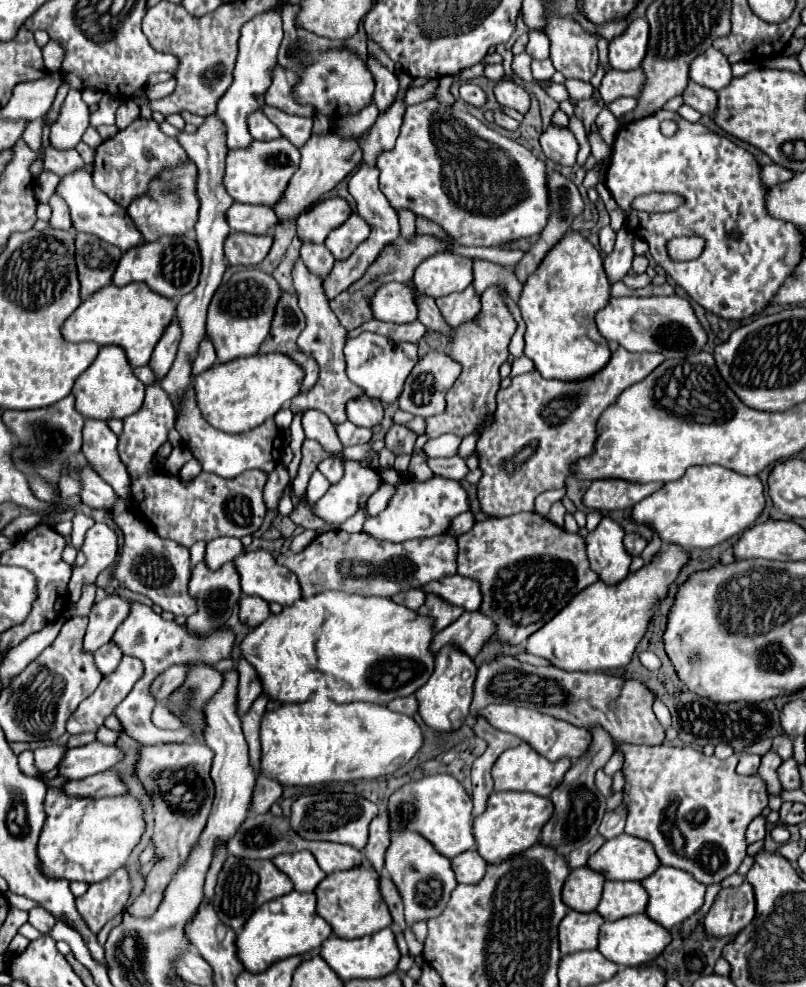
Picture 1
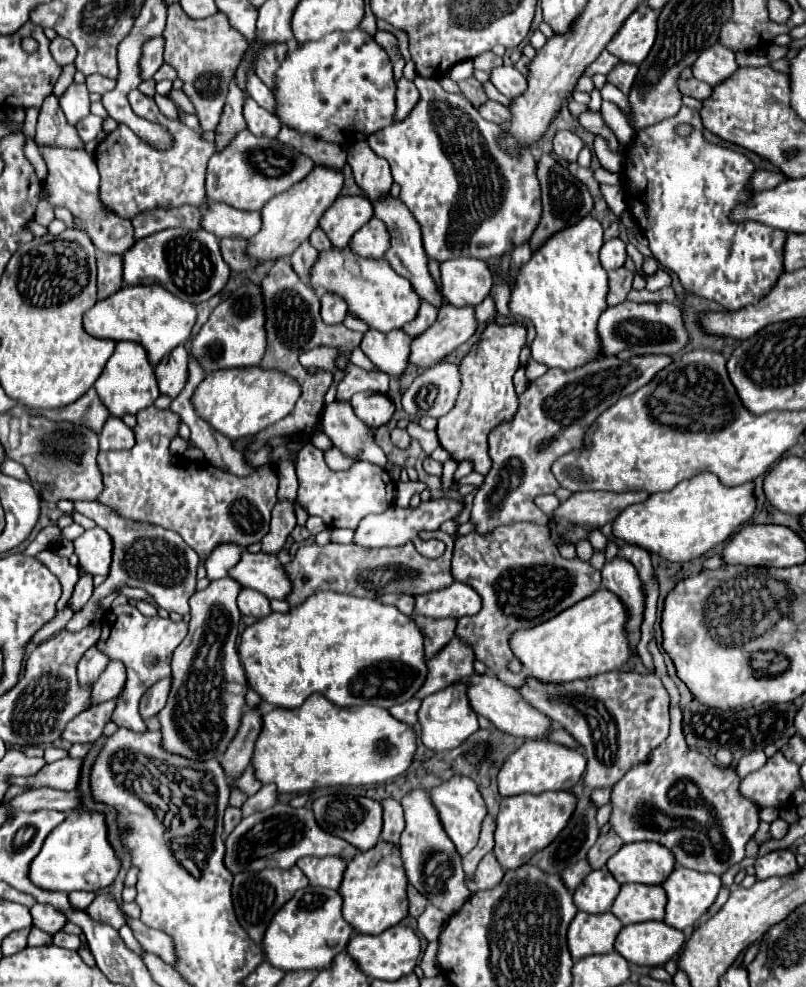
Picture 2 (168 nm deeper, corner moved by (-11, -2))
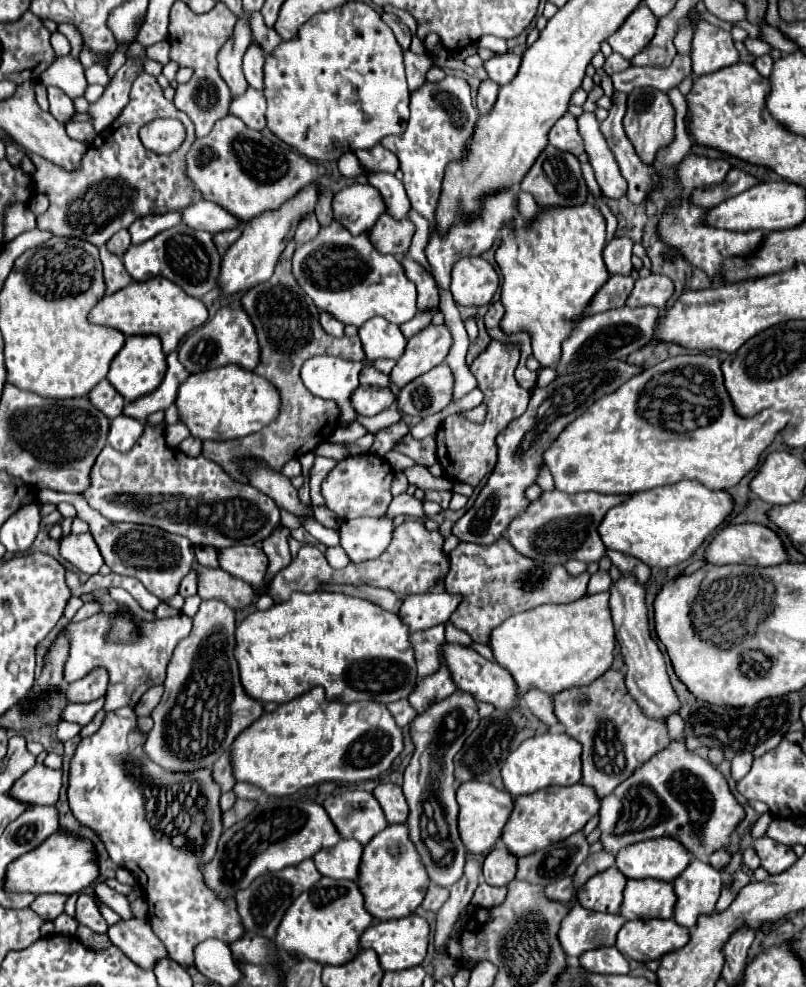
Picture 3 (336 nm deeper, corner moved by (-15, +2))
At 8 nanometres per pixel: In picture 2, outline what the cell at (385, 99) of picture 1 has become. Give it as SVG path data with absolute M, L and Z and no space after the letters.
M377 32L375 42L389 54L389 60L391 60L391 64L393 64L393 76L395 76L395 80L399 80L405 62L403 62L403 58L401 58L401 54L399 54L397 38L395 38L393 34L389 34L389 32Z

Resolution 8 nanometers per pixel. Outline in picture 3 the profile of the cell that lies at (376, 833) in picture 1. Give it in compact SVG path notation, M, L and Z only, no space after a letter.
M391 782L379 784L373 790L373 796L379 800L379 804L381 804L381 808L383 808L385 818L387 818L389 824L401 824L401 822L407 820L409 806L405 802L405 796L403 796L401 786L391 784Z

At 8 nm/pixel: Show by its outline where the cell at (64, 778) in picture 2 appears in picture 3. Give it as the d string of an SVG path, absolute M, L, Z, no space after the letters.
M35 764L27 770L15 786L11 786L9 796L15 796L27 806L53 806L61 790L61 770L51 770L43 764Z

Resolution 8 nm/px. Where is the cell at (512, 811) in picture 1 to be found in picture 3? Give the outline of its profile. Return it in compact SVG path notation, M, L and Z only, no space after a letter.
M573 784L573 786L551 786L537 790L533 794L525 794L515 798L513 814L503 830L503 844L515 854L515 856L527 856L531 852L537 852L551 842L559 842L563 838L569 838L571 834L583 830L583 826L599 812L601 804L595 794L585 784Z

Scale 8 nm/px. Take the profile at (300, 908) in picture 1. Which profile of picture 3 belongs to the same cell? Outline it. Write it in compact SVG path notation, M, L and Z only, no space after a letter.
M323 876L309 892L303 892L289 906L287 914L283 916L283 920L279 924L275 944L277 944L277 948L285 950L287 954L305 956L305 958L315 960L319 964L333 964L333 966L347 964L359 952L359 936L371 926L371 922L373 922L373 916L365 910L363 894L361 894L361 890L359 890L355 880L333 880L333 878Z

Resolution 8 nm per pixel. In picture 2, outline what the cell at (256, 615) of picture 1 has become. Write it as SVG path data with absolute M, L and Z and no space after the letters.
M243 588L241 590L241 594L237 598L237 604L239 604L241 614L245 614L245 616L265 618L267 614L273 612L271 606L269 606L269 600L263 594L259 594L259 592L251 590L251 588Z

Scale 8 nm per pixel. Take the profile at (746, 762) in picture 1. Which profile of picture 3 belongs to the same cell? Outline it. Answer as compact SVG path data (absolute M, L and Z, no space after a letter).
M749 752L735 756L731 760L731 778L733 780L741 780L751 770L751 762L753 762L753 756Z

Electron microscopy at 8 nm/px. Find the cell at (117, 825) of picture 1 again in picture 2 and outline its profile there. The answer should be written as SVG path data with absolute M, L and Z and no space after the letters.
M71 810L45 840L43 850L31 862L29 878L33 884L53 892L91 890L97 892L113 884L121 870L121 860L107 840L107 822L103 812L93 810Z

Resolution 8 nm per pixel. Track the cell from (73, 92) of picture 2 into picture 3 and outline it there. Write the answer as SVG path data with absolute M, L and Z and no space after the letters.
M71 54L67 56L57 56L55 64L51 64L45 72L41 82L45 86L53 84L57 88L61 88L67 96L71 96L71 100L83 96L85 88L87 88L87 80L83 74L83 66L77 58L73 58Z

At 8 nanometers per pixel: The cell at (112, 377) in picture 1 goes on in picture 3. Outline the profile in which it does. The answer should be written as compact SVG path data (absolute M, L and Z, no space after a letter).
M135 336L135 338L127 338L125 346L113 358L107 380L115 386L115 390L127 402L133 402L133 400L141 398L143 394L153 392L161 384L165 372L167 372L167 354L163 354L159 338L155 338L155 336Z

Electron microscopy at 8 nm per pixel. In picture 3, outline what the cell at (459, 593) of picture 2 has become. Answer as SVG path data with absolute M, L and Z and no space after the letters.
M427 592L427 594L411 594L403 600L397 616L409 626L409 632L415 634L419 630L427 630L431 626L443 624L459 606L461 598L453 594Z

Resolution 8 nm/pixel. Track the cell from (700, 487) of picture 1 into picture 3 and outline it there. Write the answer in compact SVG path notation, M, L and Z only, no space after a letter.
M695 480L635 492L619 506L611 508L599 524L599 536L607 550L617 550L639 558L649 568L669 568L685 562L703 540L725 522L733 510L733 500L723 490L707 490Z

